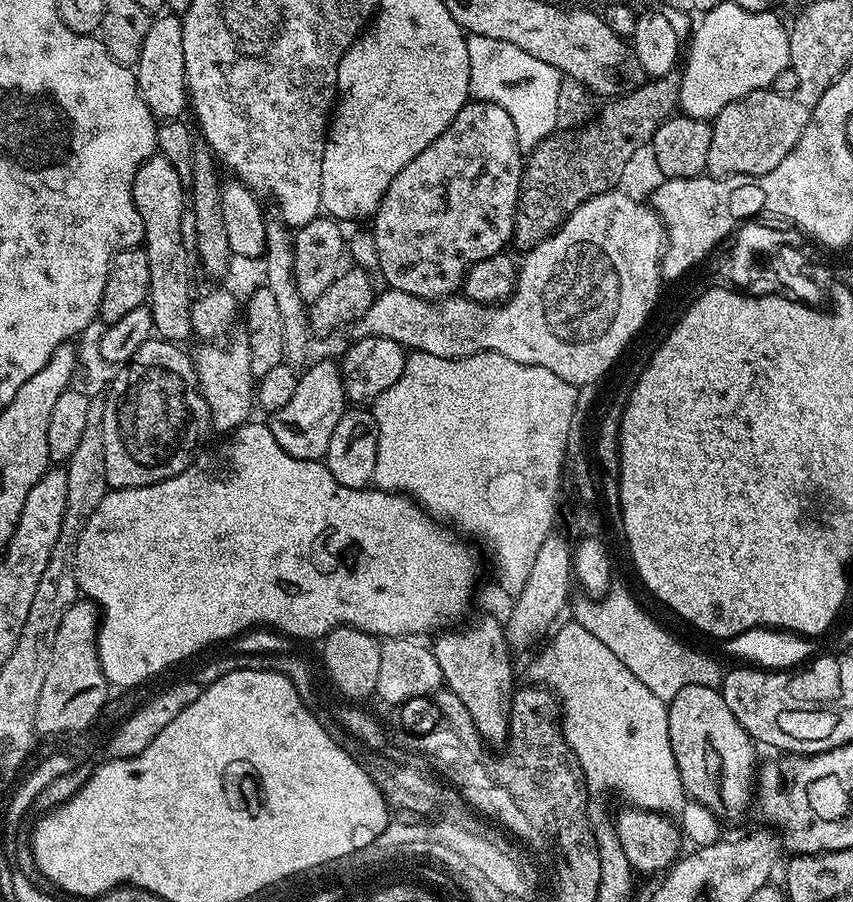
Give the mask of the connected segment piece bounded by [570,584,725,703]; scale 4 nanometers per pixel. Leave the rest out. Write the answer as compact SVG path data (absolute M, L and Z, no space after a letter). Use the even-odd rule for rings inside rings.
M619 584L599 598L581 597L575 597L571 603L573 621L605 643L617 655L618 660L665 703L672 701L675 694L686 685L698 684L719 689L723 687L725 669L716 659L692 648L687 649Z

